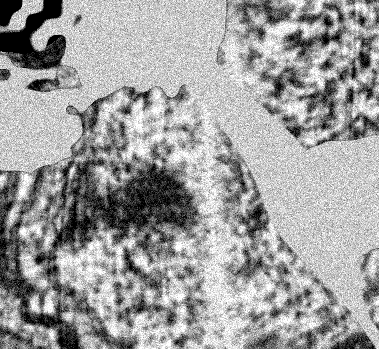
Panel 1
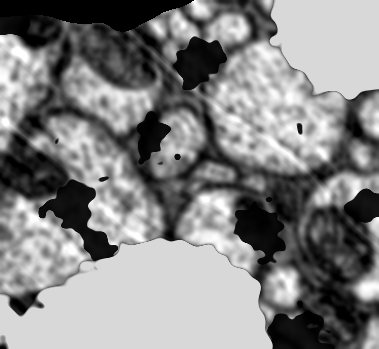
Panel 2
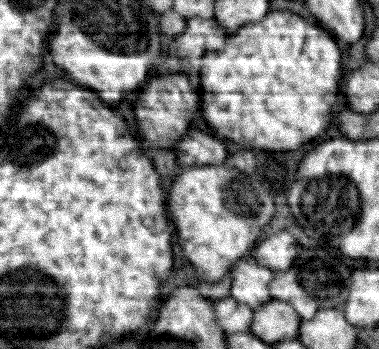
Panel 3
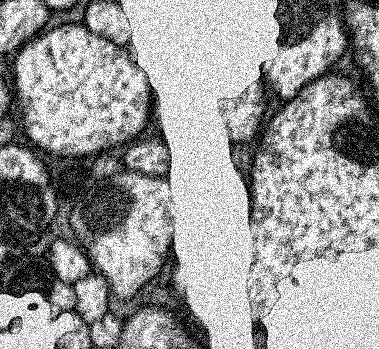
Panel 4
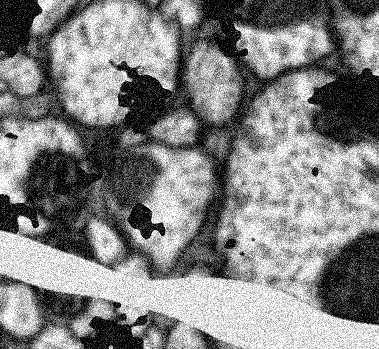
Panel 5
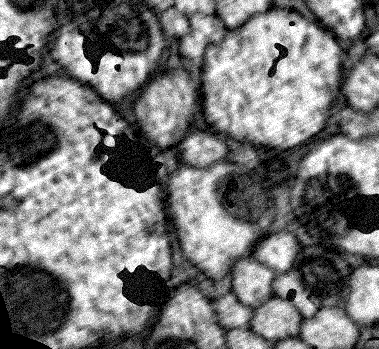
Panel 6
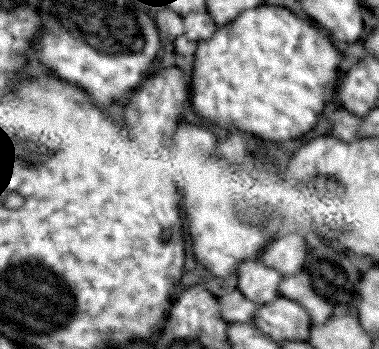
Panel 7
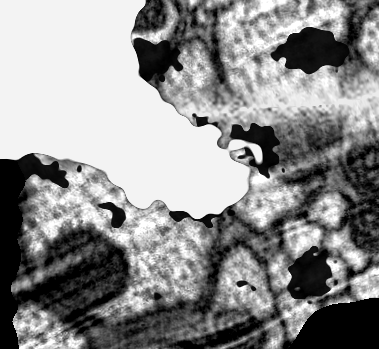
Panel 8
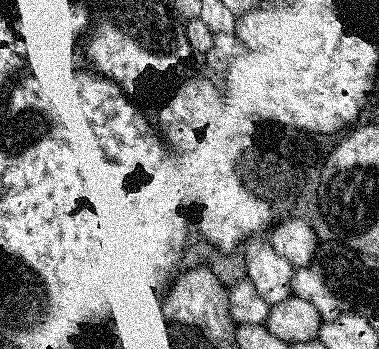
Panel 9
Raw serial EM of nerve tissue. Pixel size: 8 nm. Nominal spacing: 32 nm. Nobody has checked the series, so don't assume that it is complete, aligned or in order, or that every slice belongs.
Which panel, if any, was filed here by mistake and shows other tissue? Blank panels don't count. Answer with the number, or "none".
1

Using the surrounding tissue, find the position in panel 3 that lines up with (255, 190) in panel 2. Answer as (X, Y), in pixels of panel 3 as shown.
(243, 172)

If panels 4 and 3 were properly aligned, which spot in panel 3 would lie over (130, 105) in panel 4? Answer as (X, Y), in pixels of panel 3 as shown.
(222, 98)

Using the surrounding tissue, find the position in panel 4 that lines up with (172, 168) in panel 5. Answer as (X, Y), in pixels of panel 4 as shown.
(146, 200)

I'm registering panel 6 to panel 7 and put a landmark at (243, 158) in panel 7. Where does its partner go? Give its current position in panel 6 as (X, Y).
(255, 163)

